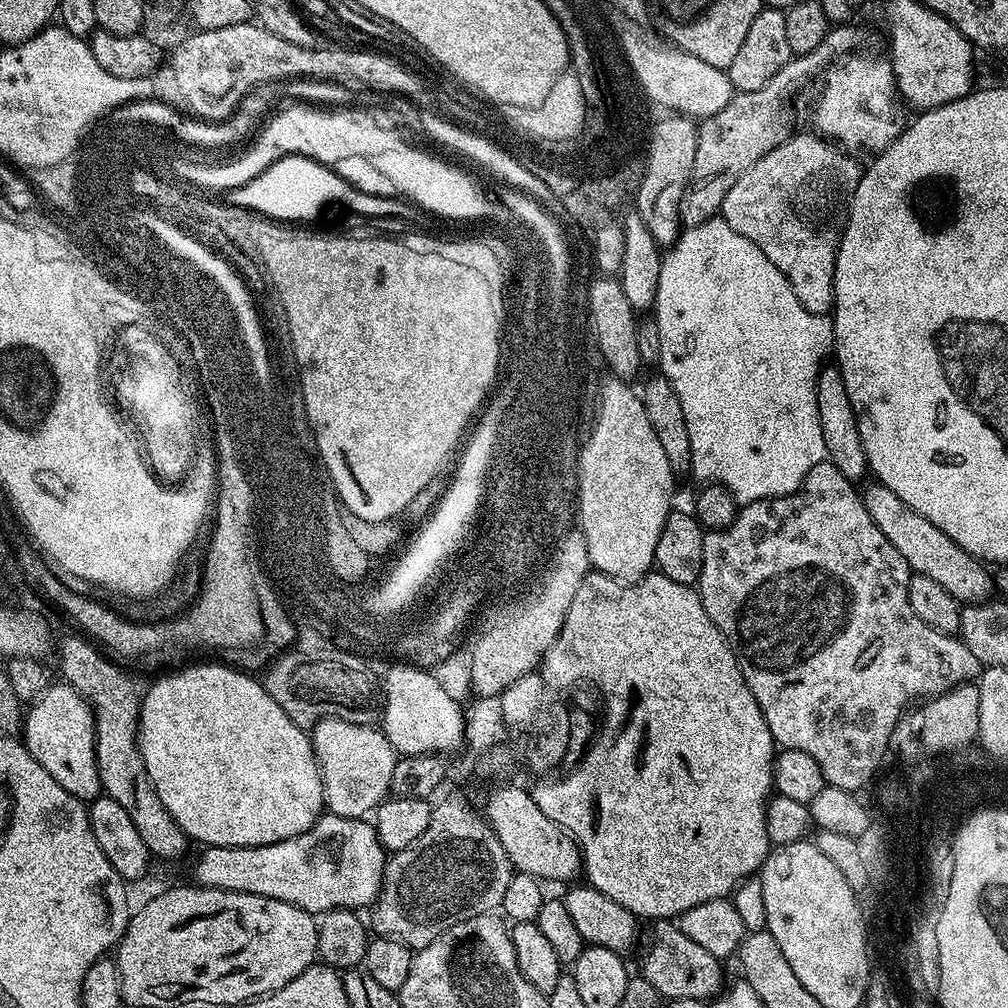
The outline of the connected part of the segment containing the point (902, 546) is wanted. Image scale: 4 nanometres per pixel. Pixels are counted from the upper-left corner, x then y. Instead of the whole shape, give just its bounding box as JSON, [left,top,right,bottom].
[862,482,994,605]

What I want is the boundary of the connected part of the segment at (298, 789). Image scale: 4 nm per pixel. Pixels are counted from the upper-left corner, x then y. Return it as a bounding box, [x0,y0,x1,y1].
[138,662,325,848]

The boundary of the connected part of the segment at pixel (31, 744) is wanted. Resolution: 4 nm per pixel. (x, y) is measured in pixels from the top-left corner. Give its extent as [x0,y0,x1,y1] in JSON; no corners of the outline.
[22,682,101,802]

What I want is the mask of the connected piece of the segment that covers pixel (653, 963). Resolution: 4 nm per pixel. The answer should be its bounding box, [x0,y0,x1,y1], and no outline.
[639,920,725,1001]

